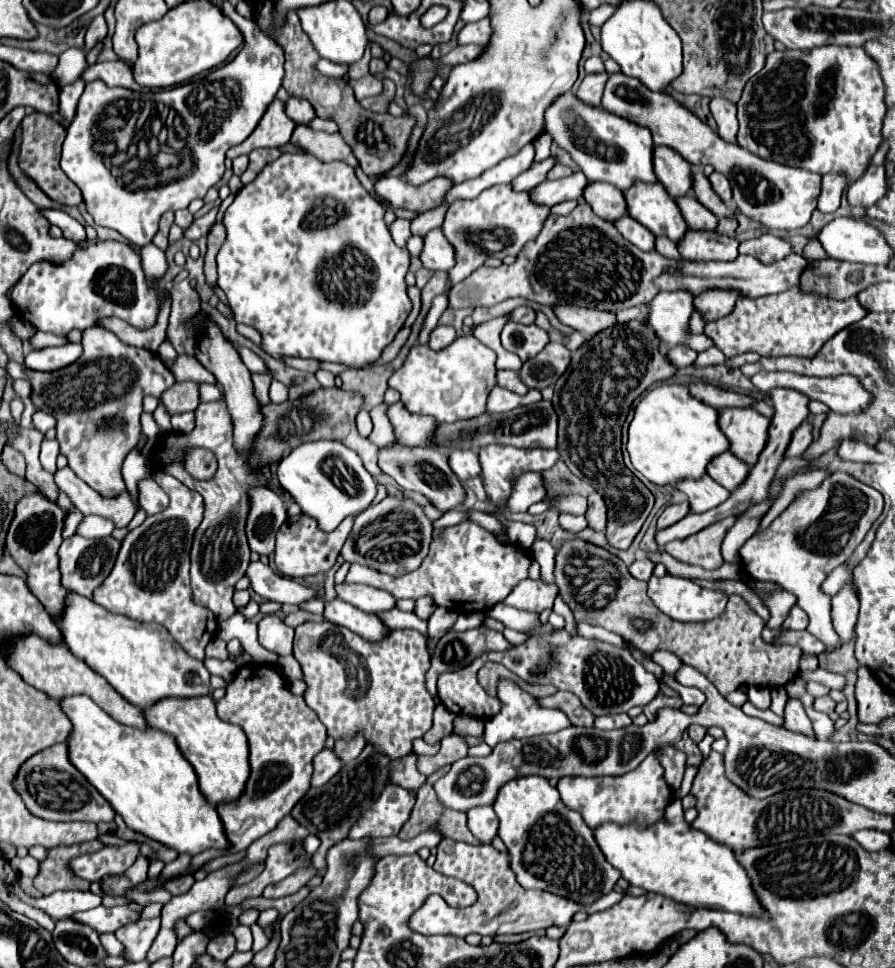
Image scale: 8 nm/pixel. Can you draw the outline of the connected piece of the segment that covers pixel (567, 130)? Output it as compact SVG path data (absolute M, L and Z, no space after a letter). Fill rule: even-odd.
M572 90L558 96L558 100L550 104L546 110L544 132L550 134L552 140L570 154L588 180L608 182L620 190L630 188L634 180L656 182L652 168L654 144L650 130L642 128L640 124L632 124L632 120L622 120L620 116L614 116L602 108L590 108L590 104L582 104Z

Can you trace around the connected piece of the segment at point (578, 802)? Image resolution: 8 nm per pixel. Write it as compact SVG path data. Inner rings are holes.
M654 752L634 772L628 772L624 776L562 778L558 782L558 792L562 796L562 802L580 812L590 828L596 828L608 820L616 824L628 824L634 820L638 820L640 824L654 824L662 818L664 808L672 800L672 790L662 776L662 766L658 764Z

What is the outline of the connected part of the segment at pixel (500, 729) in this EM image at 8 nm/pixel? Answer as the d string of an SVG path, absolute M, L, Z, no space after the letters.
M510 680L498 682L498 698L502 702L502 710L500 710L500 714L486 720L486 730L484 730L484 742L492 748L500 742L508 742L508 740L514 740L514 738L530 738L530 736L550 734L550 732L558 732L558 730L564 730L564 728L570 726L570 720L566 718L564 712L540 708L534 696L520 690Z

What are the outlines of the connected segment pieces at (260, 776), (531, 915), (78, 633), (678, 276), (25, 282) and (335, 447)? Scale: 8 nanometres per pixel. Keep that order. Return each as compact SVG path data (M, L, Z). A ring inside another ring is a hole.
M244 664L226 686L226 696L216 702L216 708L224 722L238 724L248 736L250 778L246 788L238 798L238 804L216 808L222 824L226 826L230 854L236 854L274 830L308 792L312 758L324 748L328 734L316 712L306 706L302 696L290 694L280 672L268 664Z
M444 838L438 844L434 870L446 876L462 876L462 880L478 892L478 900L470 908L458 910L450 908L437 894L429 896L418 912L410 916L410 928L424 936L454 934L466 938L468 934L480 934L494 938L500 934L522 934L548 926L566 926L578 910L584 910L578 902L554 896L546 890L524 890L510 868L508 852L498 852L492 846L472 846Z
M76 592L66 596L64 610L56 618L56 624L62 634L62 644L138 708L146 708L154 704L154 700L166 696L190 698L210 694L210 672L204 662L190 658L160 624L140 623L108 612L94 600L78 596Z
M580 200L568 216L550 214L544 220L542 232L522 248L514 264L502 264L498 268L482 266L474 276L456 284L450 292L450 306L494 306L506 298L522 296L544 306L578 304L616 312L630 306L644 306L662 290L686 290L698 296L698 292L706 292L706 288L734 288L742 292L744 298L754 300L796 286L804 268L806 260L800 254L790 254L766 266L752 256L738 256L730 262L674 262L656 250L642 252L632 244L626 248L626 240L622 240L614 224L596 216L592 208Z
M106 240L78 248L68 262L58 266L46 260L32 264L12 290L16 314L38 330L60 336L74 328L96 326L106 316L122 318L140 330L154 326L158 314L156 288L148 286L138 254L126 250L130 248L124 242Z
M334 440L300 444L284 460L278 462L276 476L280 486L290 492L292 500L302 508L302 512L314 518L318 522L318 528L324 532L334 530L346 516L364 512L376 496L376 482L364 468L360 456L354 450L346 448L342 442Z

